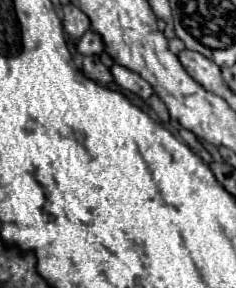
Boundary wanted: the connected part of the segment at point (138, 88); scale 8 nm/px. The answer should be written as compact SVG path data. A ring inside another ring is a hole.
M113 65L111 67L111 73L115 77L115 81L127 89L127 91L133 91L135 95L139 95L143 101L147 101L151 95L153 95L153 87L135 71L129 71L127 67L121 67L121 65Z

